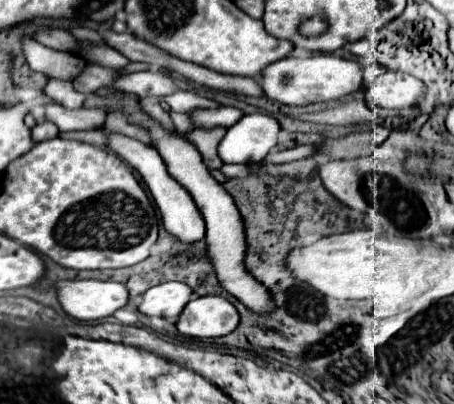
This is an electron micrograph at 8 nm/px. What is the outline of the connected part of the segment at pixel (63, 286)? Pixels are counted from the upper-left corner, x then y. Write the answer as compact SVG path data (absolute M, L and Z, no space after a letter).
M64 279L54 283L62 309L78 321L110 317L128 303L128 289L122 283L98 279Z

